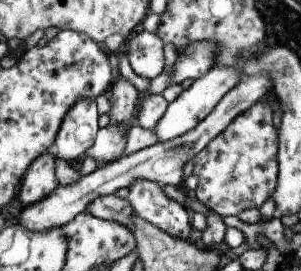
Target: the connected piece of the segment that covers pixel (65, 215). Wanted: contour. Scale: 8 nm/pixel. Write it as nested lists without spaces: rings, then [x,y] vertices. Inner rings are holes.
[[[256,73],[256,75],[240,79],[214,105],[214,109],[190,131],[186,131],[186,133],[175,139],[158,142],[131,155],[124,155],[120,159],[116,159],[116,161],[110,161],[110,163],[106,163],[102,167],[97,167],[95,171],[88,175],[79,175],[78,181],[72,183],[72,185],[56,185],[46,197],[42,197],[40,201],[36,201],[36,203],[22,209],[20,217],[18,217],[18,224],[22,225],[23,229],[34,232],[62,228],[76,215],[86,212],[86,206],[92,203],[92,199],[113,194],[114,191],[123,187],[128,188],[128,185],[132,185],[132,181],[136,181],[136,179],[146,179],[146,181],[158,183],[160,186],[179,187],[183,180],[182,168],[186,162],[192,160],[200,149],[204,149],[216,135],[219,135],[238,113],[246,111],[258,99],[267,98],[271,87],[272,83],[270,83],[266,73]]]

